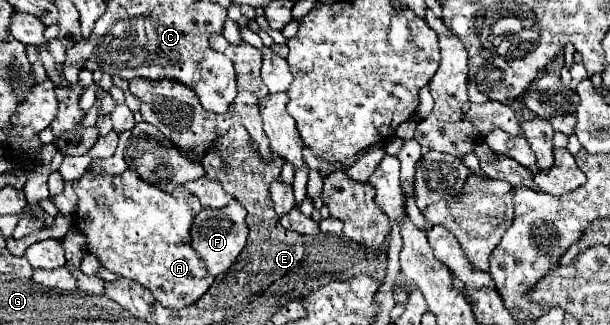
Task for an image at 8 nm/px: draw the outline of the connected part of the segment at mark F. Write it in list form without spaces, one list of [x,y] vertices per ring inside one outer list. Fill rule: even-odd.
[[[236,199],[224,209],[208,209],[208,207],[204,207],[194,217],[192,229],[190,229],[192,247],[204,259],[208,273],[220,275],[220,273],[228,271],[228,267],[236,261],[236,257],[244,249],[246,237],[248,237],[248,225],[246,225],[244,219],[246,219],[246,211]]]

